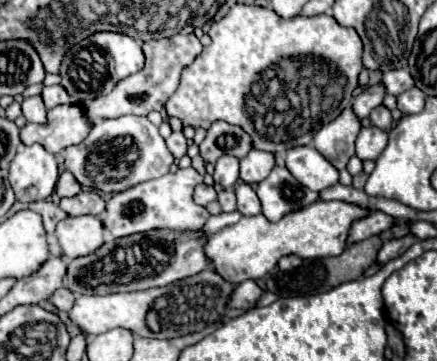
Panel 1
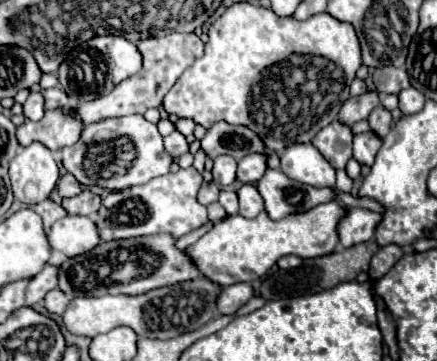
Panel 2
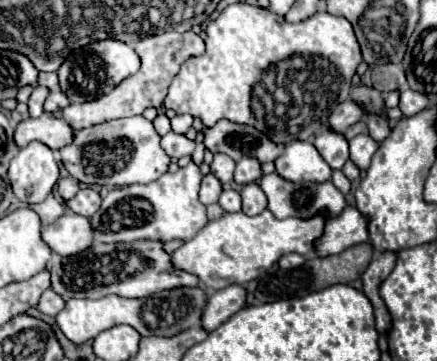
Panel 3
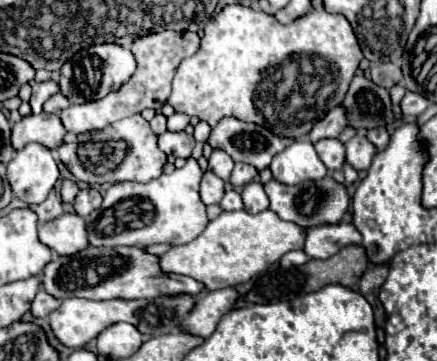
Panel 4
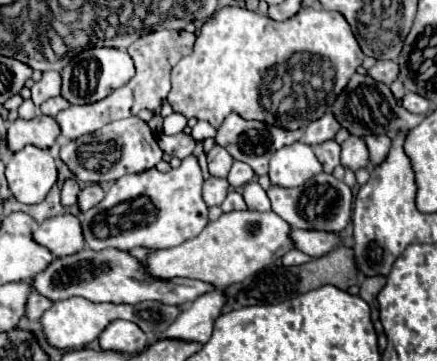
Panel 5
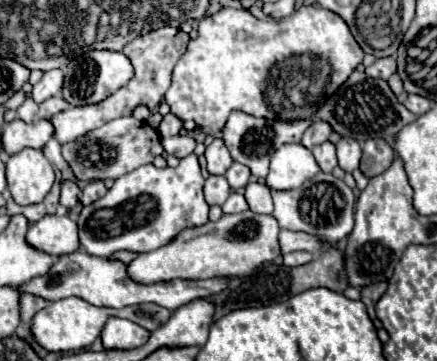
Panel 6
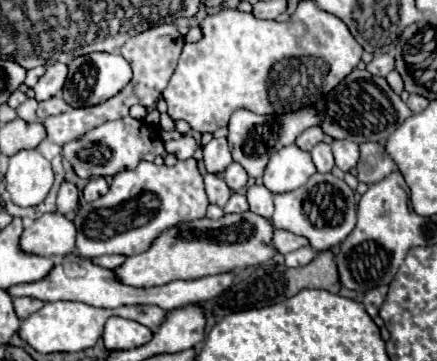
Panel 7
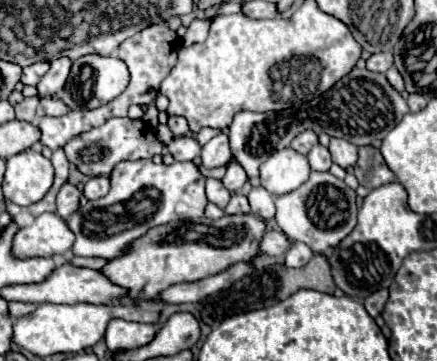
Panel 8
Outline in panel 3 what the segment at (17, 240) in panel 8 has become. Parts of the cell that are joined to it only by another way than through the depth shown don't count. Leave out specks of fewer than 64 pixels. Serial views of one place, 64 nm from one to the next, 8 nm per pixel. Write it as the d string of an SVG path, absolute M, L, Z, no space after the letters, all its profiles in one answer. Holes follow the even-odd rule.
M68 212L42 228L42 240L60 256L74 256L92 246L92 226L84 216Z

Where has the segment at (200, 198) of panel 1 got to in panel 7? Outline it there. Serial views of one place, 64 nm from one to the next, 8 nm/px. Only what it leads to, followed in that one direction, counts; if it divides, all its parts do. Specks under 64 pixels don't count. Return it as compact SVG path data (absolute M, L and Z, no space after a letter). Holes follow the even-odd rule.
M206 174L204 184L206 184L206 194L208 194L210 204L216 204L216 206L222 208L232 194L230 188L226 186L226 182L222 178L216 178L214 174Z

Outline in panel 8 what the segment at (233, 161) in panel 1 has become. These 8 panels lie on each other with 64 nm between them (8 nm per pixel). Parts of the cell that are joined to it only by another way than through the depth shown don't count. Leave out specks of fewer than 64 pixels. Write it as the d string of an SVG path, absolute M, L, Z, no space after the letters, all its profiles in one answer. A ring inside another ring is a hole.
M222 132L202 146L202 166L204 168L224 166L230 158L232 158L232 152L228 146L228 136Z

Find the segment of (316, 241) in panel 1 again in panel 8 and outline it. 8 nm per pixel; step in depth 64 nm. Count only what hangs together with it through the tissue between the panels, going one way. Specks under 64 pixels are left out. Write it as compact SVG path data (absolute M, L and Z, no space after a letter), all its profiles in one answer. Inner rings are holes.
M252 214L222 216L220 220L196 218L178 220L172 224L150 228L140 240L132 240L122 256L110 258L100 272L112 280L112 284L126 288L130 304L154 304L160 292L180 282L198 282L214 276L236 262L248 262L260 254L258 242L264 234L264 222Z

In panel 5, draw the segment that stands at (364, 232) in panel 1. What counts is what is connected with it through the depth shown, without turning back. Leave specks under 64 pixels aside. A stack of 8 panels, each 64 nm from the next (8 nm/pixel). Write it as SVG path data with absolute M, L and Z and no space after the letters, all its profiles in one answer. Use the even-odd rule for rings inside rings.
M292 230L292 244L296 250L310 254L314 258L328 254L334 246L338 246L340 236L318 230Z

